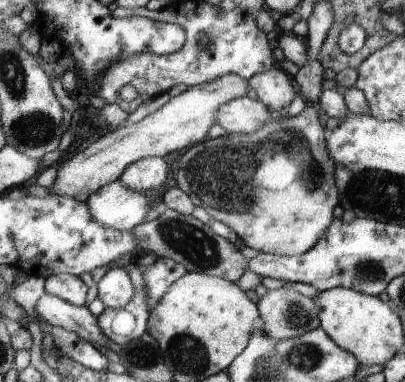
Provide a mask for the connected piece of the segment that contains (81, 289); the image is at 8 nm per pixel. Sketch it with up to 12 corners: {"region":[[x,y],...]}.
{"region":[[66,272],[45,278],[45,291],[84,306],[89,287]]}

